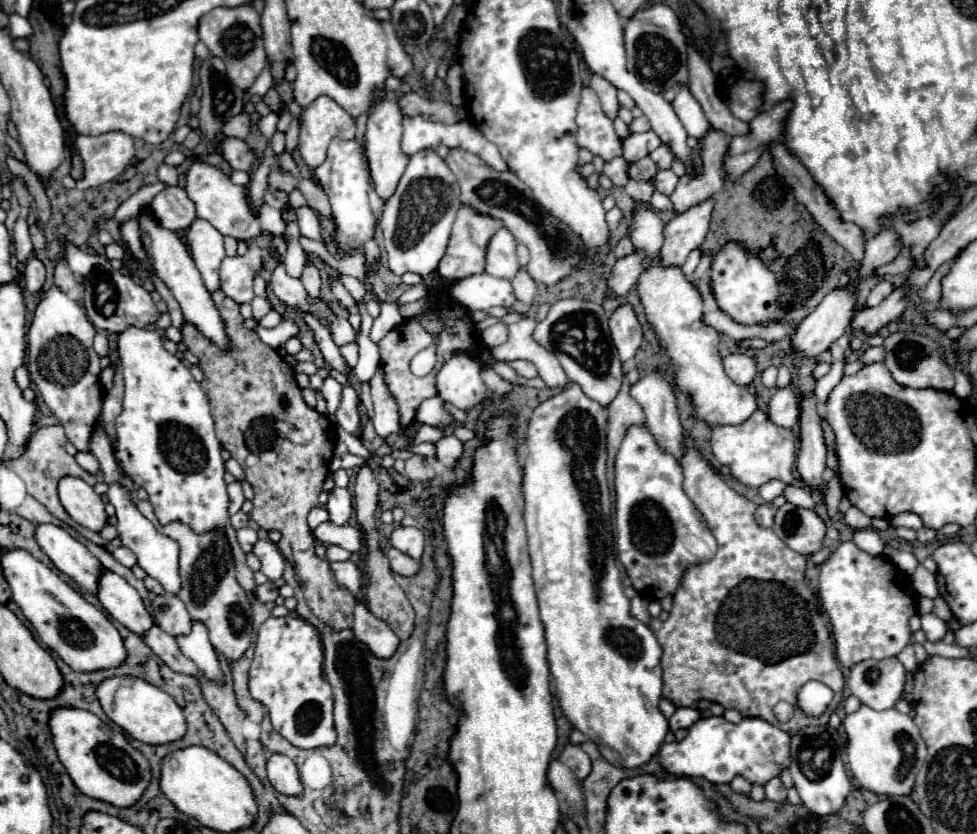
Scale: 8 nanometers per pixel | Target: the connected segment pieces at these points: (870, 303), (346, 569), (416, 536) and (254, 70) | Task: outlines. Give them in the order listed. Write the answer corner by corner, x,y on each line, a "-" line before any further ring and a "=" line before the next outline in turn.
880,281
874,289
872,289
872,293
870,293
870,297
868,297
868,301
866,301
866,307
874,307
874,305
880,305
890,293
892,293
892,283
890,281
=
344,561
344,563
332,563
330,565
336,581
346,587
348,591
352,591
356,595
356,599
360,599
360,587
362,587
362,571
352,563
352,561
=
398,525
390,535
390,545
414,559
420,559
424,549
424,535
416,527
402,527
=
250,3
238,7
216,7
210,13
202,15
198,21
198,35
206,43
208,51
226,63
228,77
240,89
248,89
268,61
262,43
260,15

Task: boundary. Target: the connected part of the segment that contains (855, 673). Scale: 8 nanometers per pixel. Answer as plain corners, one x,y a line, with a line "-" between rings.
896,657
862,661
850,669
848,687
864,705
884,711
894,707
904,689
906,671

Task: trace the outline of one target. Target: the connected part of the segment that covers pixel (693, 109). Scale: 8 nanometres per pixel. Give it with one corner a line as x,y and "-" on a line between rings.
678,85
678,87
680,87
680,91
678,91
676,99
672,101
672,107
674,107
678,119
682,121
684,129
686,129
686,135
702,139
710,123
708,123
704,111
702,111
700,103
690,93
690,89
686,85

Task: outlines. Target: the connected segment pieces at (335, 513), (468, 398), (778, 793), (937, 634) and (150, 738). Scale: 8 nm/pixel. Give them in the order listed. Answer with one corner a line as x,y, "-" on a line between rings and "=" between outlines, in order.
336,487
332,493
328,493
326,509
334,525
346,525
352,515
352,495
348,493
348,489
=
458,353
448,359
436,375
438,397
466,411
478,405
488,389
480,379
480,365
468,353
=
772,777
770,781
766,781
764,789
766,789
766,797
768,799
772,799
772,801
786,801
786,787
784,787
780,777
=
928,613
921,616
921,629
925,632
928,641
937,642
942,640
948,632
948,623
938,615
=
108,677
98,683
96,687
96,697
100,699
100,705
104,713
120,725
126,733
130,733
134,739
150,745
160,745
160,743
170,743
180,739
186,733
186,721
182,709
176,705
176,701
162,691
160,687
138,679
138,677

